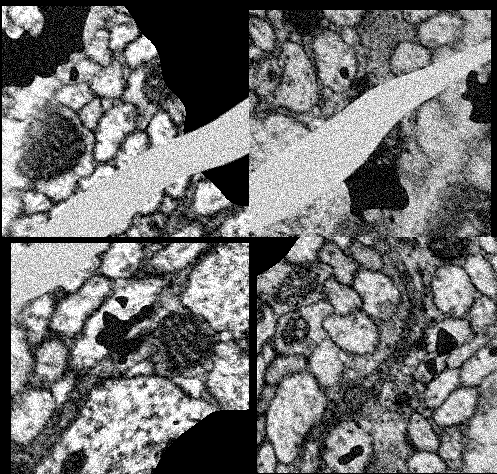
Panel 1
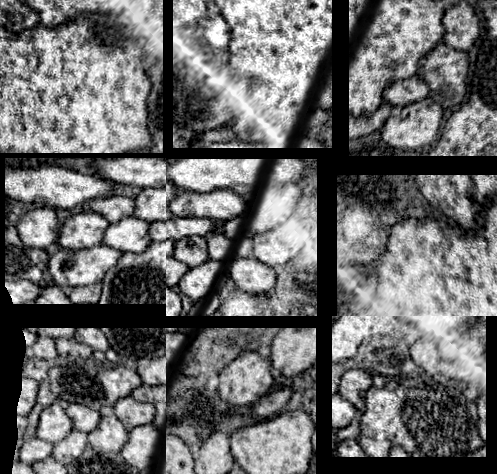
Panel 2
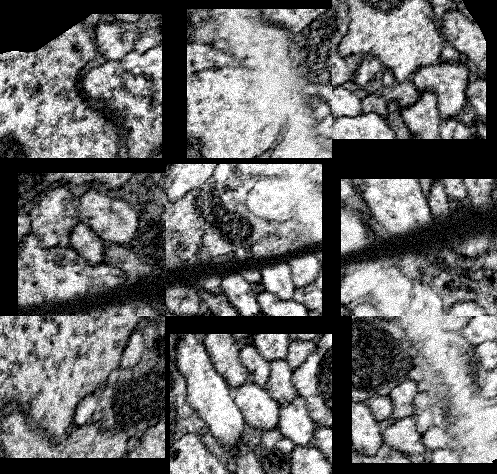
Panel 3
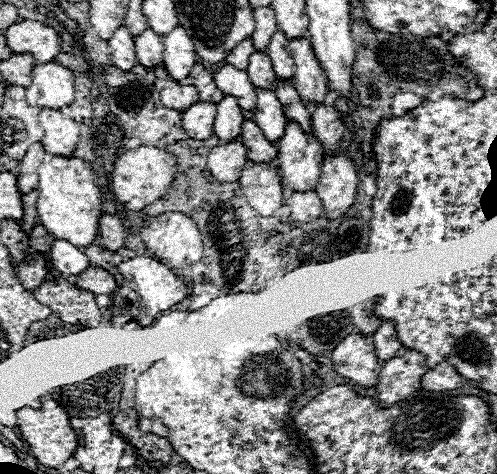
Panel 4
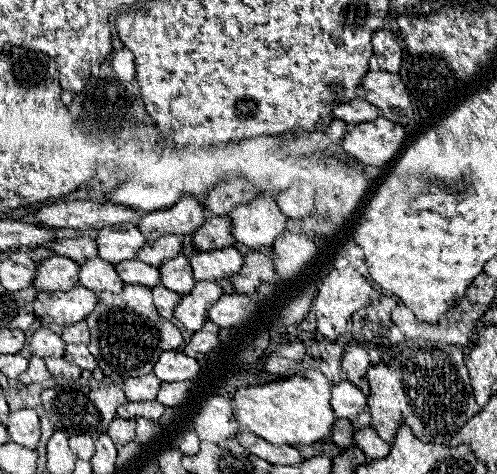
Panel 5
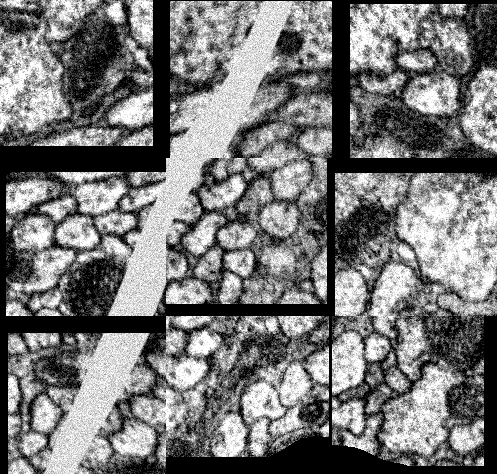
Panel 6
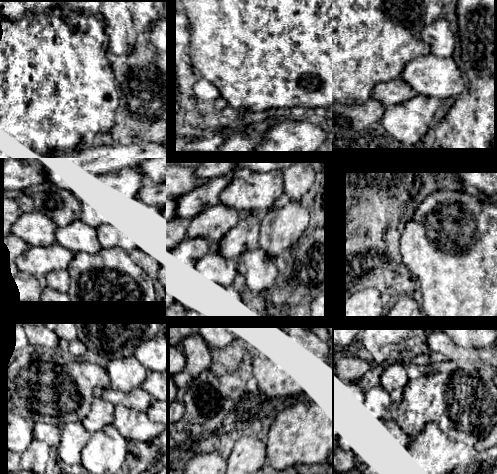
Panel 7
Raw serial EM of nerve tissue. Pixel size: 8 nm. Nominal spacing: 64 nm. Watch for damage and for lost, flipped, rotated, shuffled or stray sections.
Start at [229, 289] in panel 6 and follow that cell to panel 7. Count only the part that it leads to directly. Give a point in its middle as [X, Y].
[198, 356]

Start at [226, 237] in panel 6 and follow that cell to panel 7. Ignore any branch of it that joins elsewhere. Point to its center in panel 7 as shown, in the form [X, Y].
[212, 269]

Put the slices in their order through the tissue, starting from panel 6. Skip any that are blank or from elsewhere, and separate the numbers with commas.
6, 2, 5, 1, 3, 4, 7

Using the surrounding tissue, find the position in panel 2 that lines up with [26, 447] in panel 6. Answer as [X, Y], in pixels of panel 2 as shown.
[34, 452]

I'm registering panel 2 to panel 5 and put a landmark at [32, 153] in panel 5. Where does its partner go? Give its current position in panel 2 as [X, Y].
[77, 106]

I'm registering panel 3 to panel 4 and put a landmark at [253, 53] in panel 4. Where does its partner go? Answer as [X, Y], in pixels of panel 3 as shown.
[286, 362]

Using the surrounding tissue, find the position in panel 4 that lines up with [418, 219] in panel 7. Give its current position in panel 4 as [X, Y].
[277, 346]

